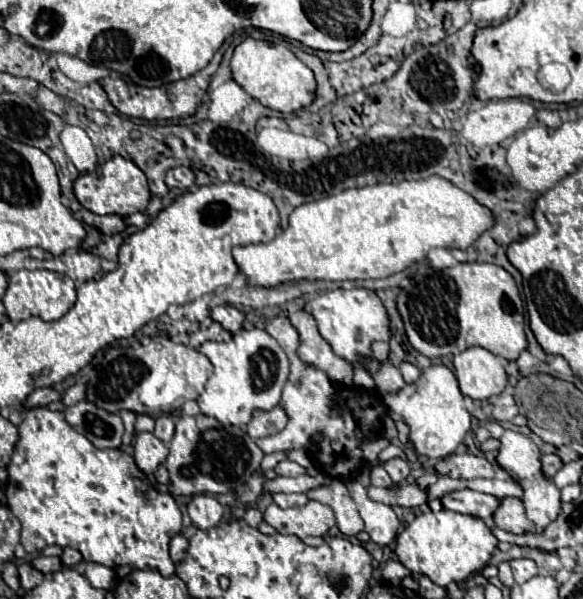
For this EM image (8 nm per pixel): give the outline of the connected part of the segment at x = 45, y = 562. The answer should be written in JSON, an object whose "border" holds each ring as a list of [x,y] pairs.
{"border":[[[39,555],[39,557],[35,557],[31,561],[31,567],[37,569],[37,571],[41,571],[41,573],[55,573],[63,565],[59,563],[59,557],[43,557],[43,555]]]}

